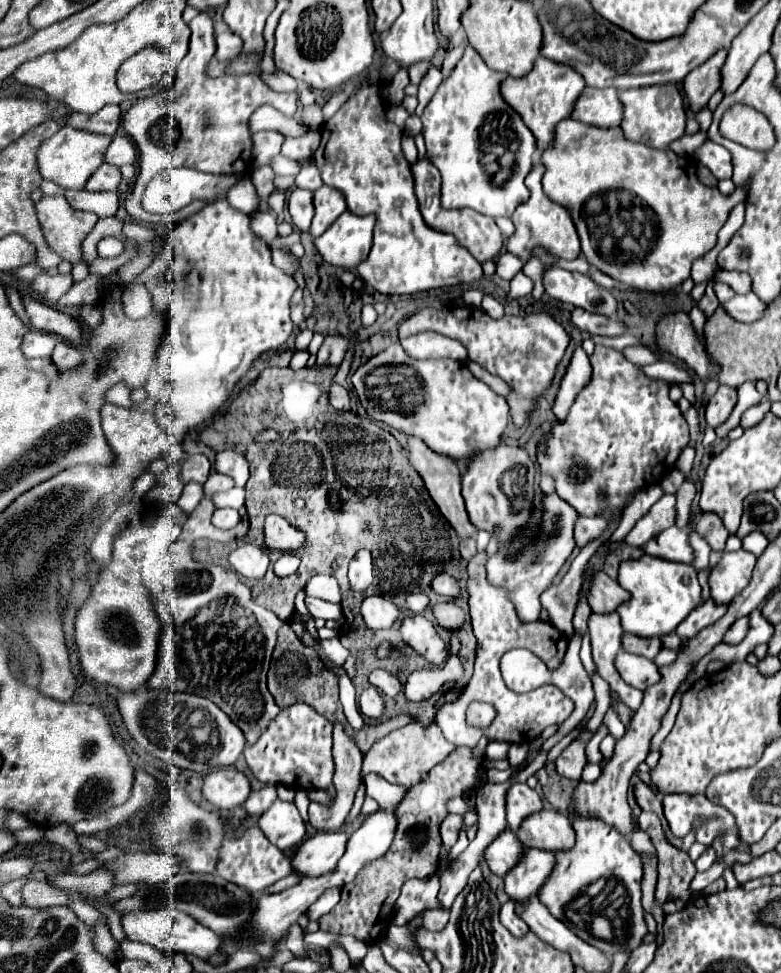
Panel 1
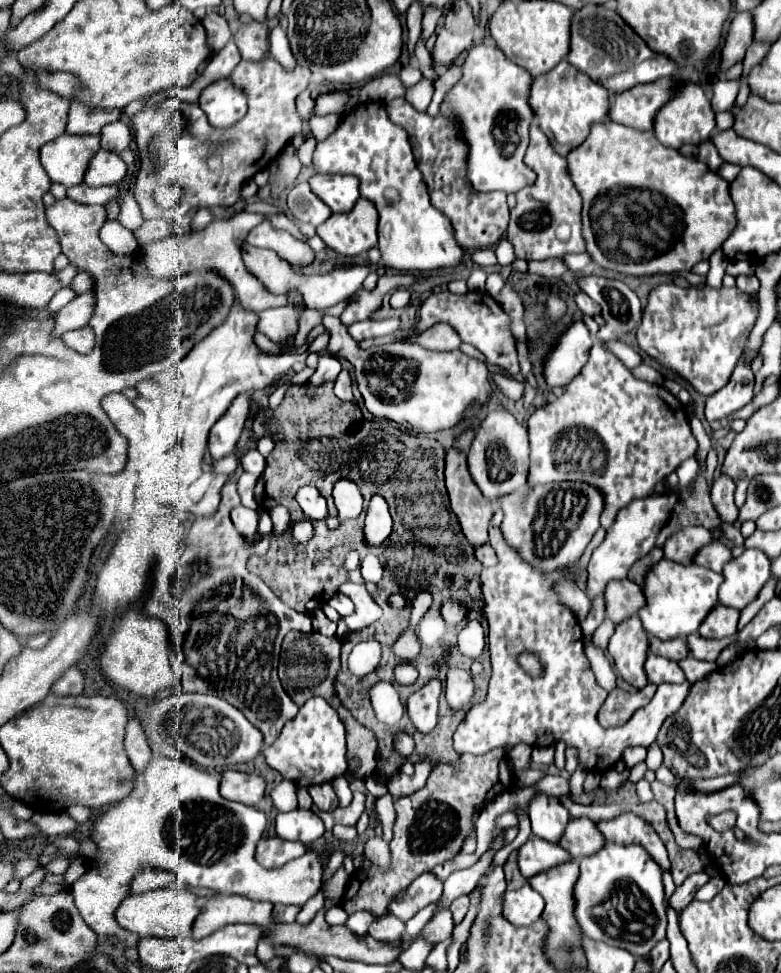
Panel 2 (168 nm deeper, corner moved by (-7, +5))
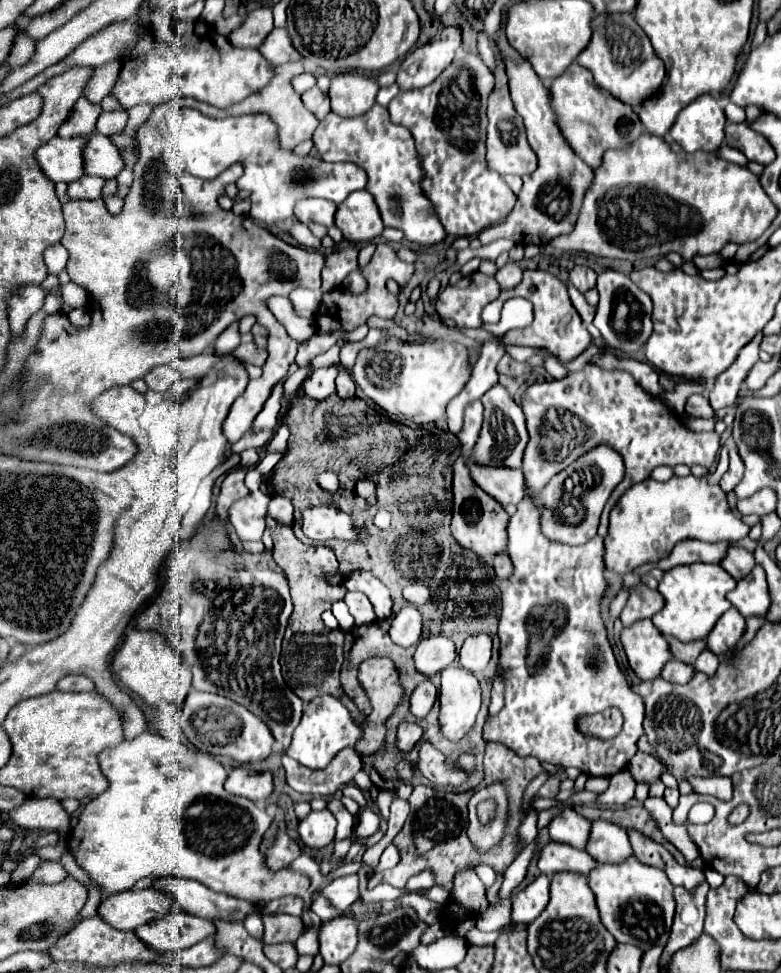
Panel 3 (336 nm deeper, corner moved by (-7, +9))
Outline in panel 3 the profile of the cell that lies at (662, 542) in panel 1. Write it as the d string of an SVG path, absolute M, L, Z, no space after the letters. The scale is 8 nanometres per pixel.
M734 544L728 546L726 556L720 560L720 566L722 566L732 578L736 578L736 580L744 578L744 576L752 570L754 564L756 564L756 562L754 562L752 552L748 552L748 550L742 548L742 546L734 546Z

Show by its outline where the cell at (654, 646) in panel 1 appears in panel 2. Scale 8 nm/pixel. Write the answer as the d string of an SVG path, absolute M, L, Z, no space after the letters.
M650 636L650 652L658 654L658 656L664 656L664 658L670 658L670 660L676 660L676 662L690 656L688 644L682 638L674 638L674 640L664 642L664 640L658 640L658 638Z

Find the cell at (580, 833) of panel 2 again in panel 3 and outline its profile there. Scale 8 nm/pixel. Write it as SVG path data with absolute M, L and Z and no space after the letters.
M594 820L586 852L596 862L622 862L632 854L632 848L628 846L628 834L624 834L624 828L608 822L608 820Z

